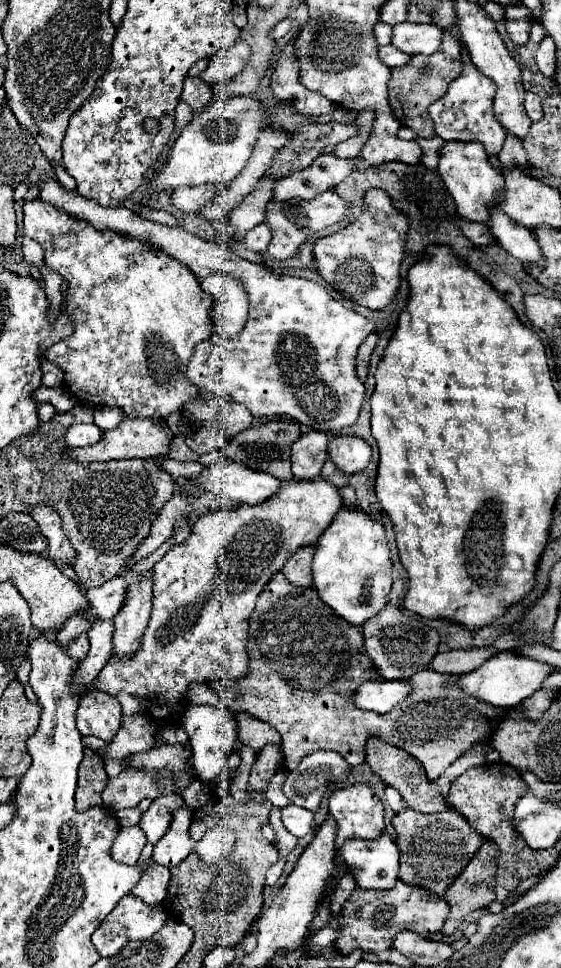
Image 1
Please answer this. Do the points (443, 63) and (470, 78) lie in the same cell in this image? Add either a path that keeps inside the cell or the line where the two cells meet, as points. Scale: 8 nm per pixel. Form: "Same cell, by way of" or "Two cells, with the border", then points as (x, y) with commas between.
Two cells, with the border (437, 135), (428, 108), (430, 104), (433, 104), (446, 94), (449, 85), (462, 73), (463, 66), (460, 60), (462, 53), (461, 45)

